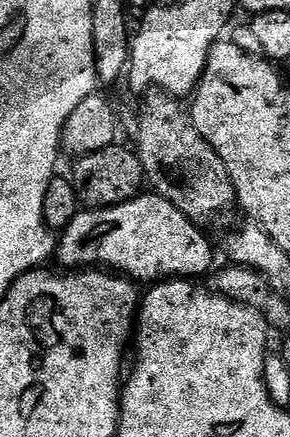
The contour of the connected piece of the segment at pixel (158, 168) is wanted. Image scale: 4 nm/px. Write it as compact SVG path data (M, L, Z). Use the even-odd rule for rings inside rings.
M154 90L144 93L145 109L137 120L135 151L141 160L146 181L152 191L167 198L187 219L198 226L225 224L238 207L237 191L227 166L219 154L195 130L190 109L169 92Z

